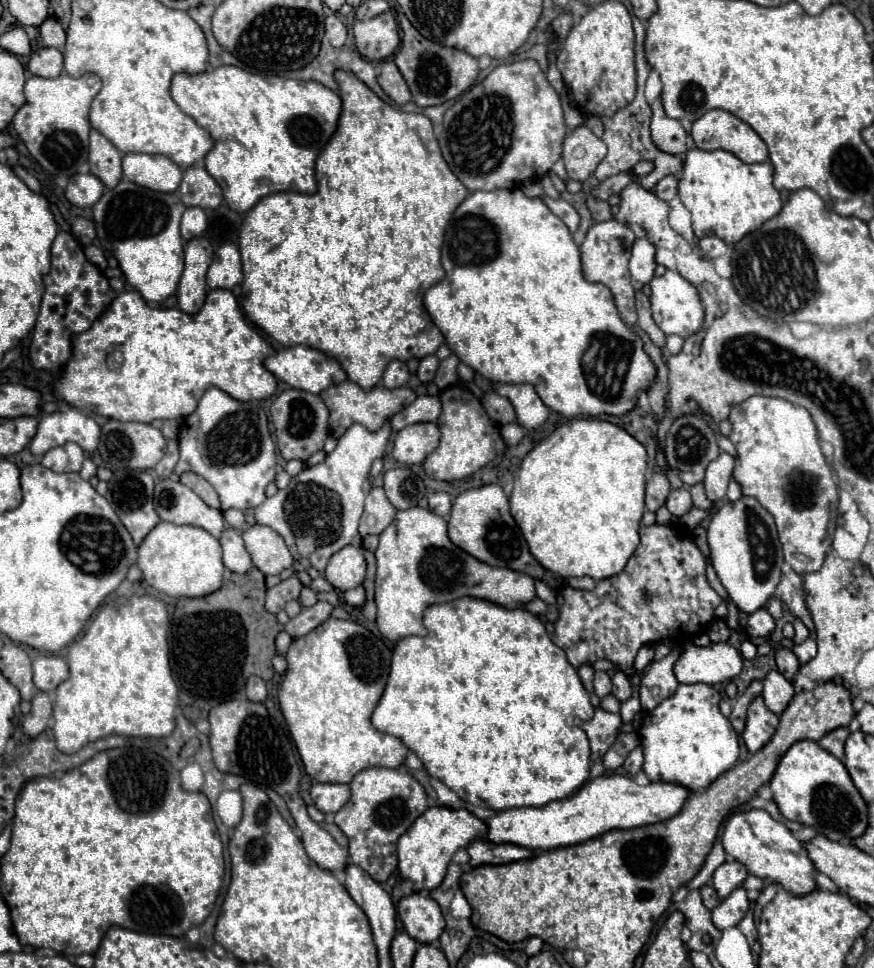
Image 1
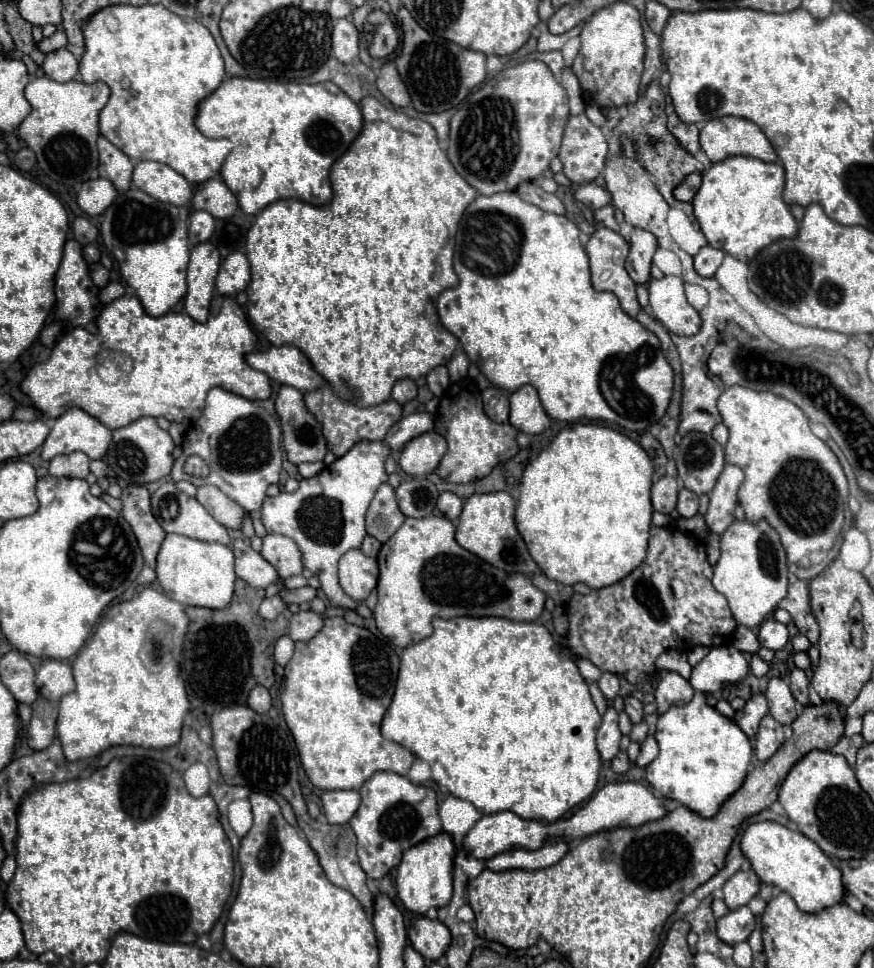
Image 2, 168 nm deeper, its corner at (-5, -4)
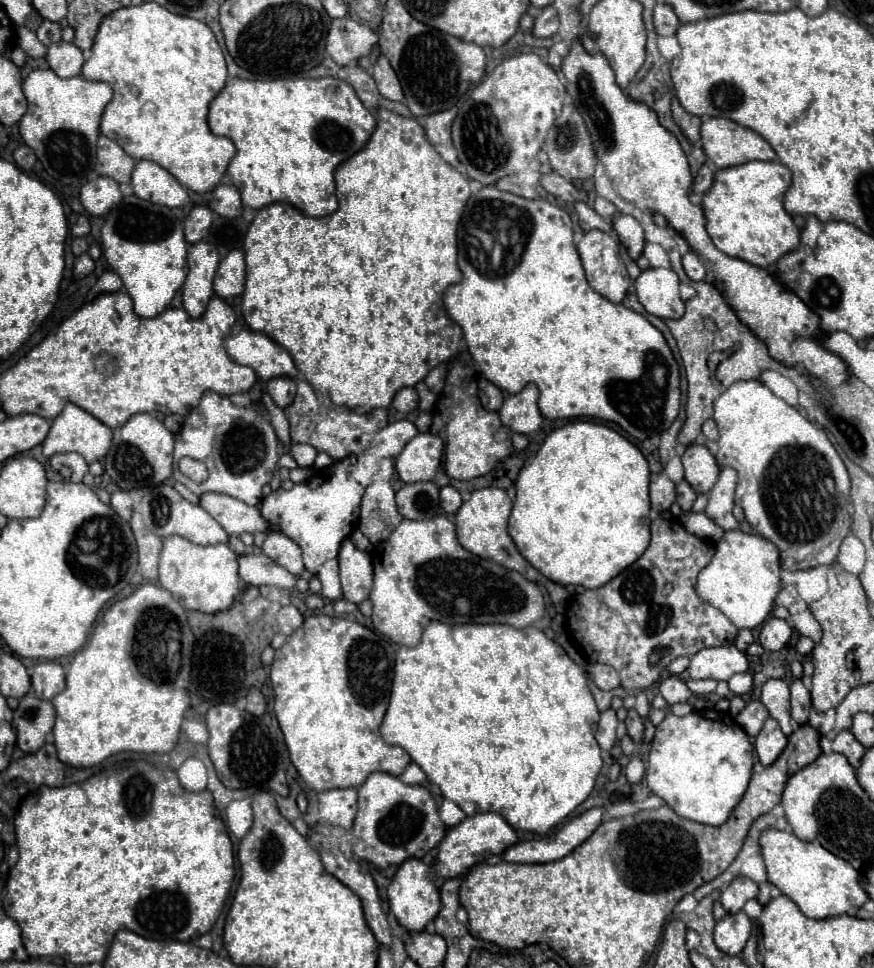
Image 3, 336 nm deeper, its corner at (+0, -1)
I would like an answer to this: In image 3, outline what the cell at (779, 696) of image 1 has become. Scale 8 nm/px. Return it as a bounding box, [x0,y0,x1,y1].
[762,680,794,736]

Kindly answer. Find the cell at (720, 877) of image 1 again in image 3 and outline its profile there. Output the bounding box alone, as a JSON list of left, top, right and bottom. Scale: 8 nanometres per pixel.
[720,878,758,914]

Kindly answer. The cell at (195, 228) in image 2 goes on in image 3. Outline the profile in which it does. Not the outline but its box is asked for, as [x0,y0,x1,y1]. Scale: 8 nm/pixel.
[184,206,212,244]

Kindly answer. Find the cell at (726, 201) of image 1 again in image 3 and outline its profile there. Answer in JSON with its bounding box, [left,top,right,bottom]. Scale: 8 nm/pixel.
[704,162,800,268]

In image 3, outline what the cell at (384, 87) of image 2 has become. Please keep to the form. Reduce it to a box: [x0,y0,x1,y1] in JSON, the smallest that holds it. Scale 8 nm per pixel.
[374,56,404,102]

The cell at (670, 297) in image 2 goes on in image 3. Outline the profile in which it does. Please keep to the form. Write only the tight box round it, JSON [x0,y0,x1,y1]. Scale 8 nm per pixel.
[634,268,684,318]

